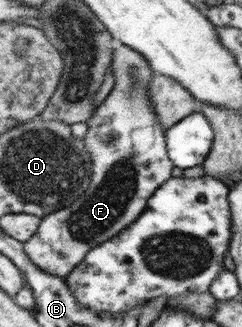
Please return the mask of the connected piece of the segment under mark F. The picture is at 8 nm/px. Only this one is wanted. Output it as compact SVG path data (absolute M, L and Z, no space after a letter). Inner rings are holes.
M121 45L114 51L113 61L109 63L109 71L111 70L115 77L113 89L95 109L95 113L87 119L88 130L83 139L93 162L93 177L87 191L69 207L45 215L36 233L23 245L25 256L35 268L43 271L43 274L65 279L81 264L89 250L115 237L127 225L133 223L145 211L149 197L172 177L174 165L168 157L165 130L159 123L155 105L149 101L149 82L154 72L151 71L148 61L133 49Z

